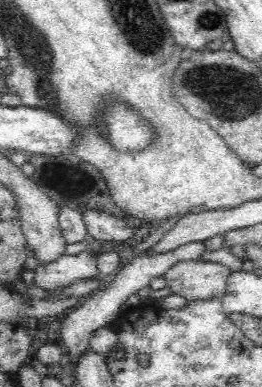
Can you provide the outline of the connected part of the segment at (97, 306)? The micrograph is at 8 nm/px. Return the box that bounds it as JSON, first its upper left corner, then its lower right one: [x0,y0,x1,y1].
[61,241,207,365]

